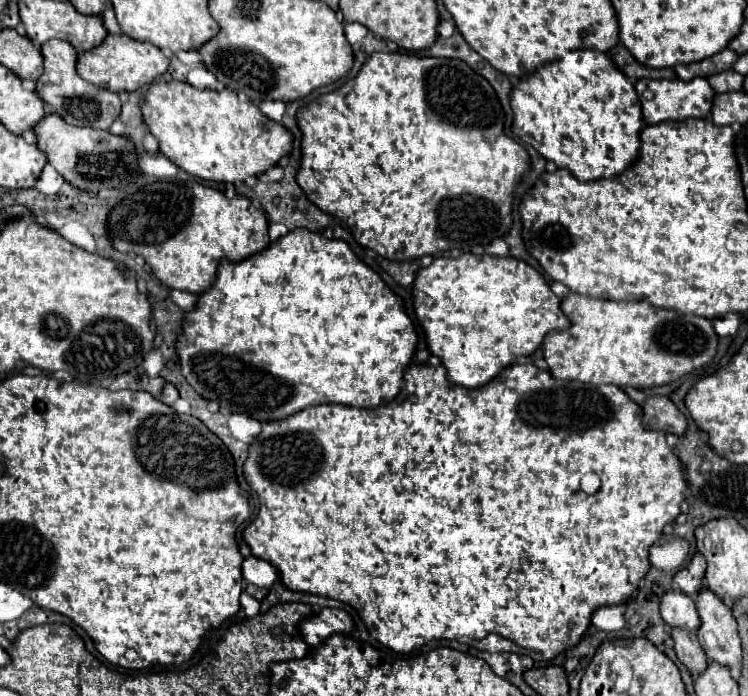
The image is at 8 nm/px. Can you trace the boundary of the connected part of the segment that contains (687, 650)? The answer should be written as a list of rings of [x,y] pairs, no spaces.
[[[670,629],[670,637],[674,641],[674,651],[680,663],[688,667],[692,675],[700,675],[706,669],[706,653],[702,651],[696,633],[686,633],[682,629]]]

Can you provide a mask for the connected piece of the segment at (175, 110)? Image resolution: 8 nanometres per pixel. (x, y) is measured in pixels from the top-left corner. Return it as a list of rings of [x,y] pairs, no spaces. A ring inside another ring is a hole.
[[[156,81],[140,101],[144,123],[158,139],[160,153],[182,171],[216,183],[260,177],[292,149],[292,135],[268,119],[256,105],[240,101],[234,91],[196,89],[182,81]]]

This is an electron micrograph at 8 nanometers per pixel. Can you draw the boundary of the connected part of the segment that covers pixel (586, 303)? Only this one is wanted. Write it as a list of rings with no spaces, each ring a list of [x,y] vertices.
[[[570,291],[560,301],[560,307],[572,325],[566,331],[550,331],[550,335],[546,335],[542,343],[548,371],[556,379],[582,381],[582,383],[592,383],[592,385],[612,383],[618,387],[630,385],[634,389],[646,389],[646,387],[666,385],[702,367],[704,363],[712,361],[718,349],[718,335],[714,333],[712,323],[696,315],[674,313],[670,309],[660,309],[642,301],[618,303],[618,301],[608,301],[608,299],[594,299],[594,297],[578,295],[574,291]]]

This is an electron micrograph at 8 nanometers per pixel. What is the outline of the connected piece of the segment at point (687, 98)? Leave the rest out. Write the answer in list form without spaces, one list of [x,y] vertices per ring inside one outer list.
[[[638,79],[634,83],[638,91],[638,99],[642,103],[642,115],[648,125],[656,125],[662,121],[684,121],[684,119],[706,119],[712,109],[714,89],[706,79],[690,79],[690,83],[680,79]]]

